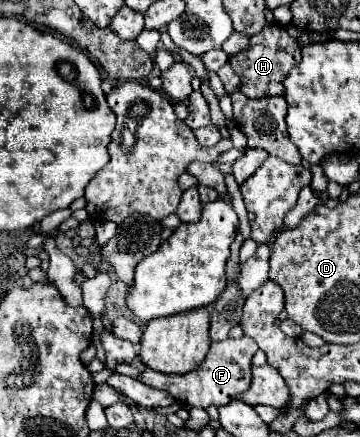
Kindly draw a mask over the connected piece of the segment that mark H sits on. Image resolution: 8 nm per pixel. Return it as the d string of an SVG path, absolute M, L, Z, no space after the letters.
M273 23L273 25L265 25L265 29L261 33L257 33L257 37L251 37L249 47L245 51L233 55L229 59L229 65L241 79L239 91L249 99L261 99L261 97L269 97L269 95L283 95L283 91L285 91L283 81L289 75L289 71L295 65L299 65L299 61L301 61L299 43L283 27Z

